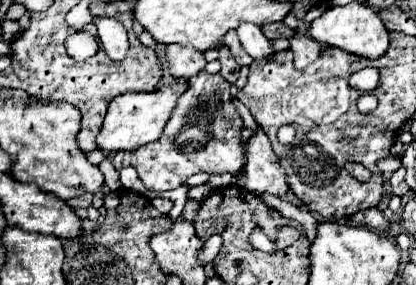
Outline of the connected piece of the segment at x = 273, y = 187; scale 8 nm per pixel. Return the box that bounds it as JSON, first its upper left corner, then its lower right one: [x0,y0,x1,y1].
[237,129,289,197]

